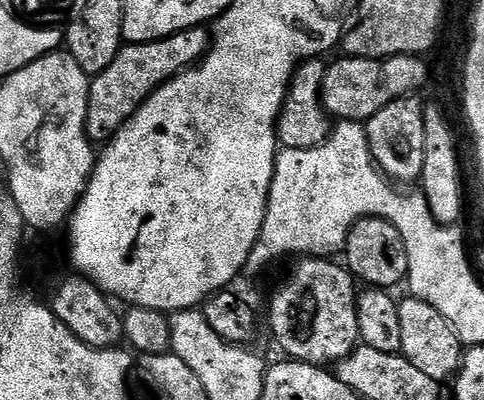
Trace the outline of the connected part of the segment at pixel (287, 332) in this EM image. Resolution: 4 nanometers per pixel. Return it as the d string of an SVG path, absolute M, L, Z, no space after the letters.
M328 258L301 259L297 263L300 265L273 294L268 324L285 357L304 364L336 366L361 343L356 309L357 285L347 267L332 263L336 262Z

